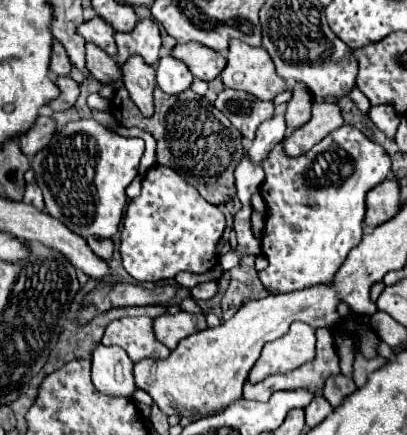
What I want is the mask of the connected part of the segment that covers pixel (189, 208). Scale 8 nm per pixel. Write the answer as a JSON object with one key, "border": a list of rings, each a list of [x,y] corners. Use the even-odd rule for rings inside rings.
{"border":[[[156,164],[142,178],[142,194],[126,208],[120,236],[122,266],[138,282],[164,282],[178,272],[204,274],[218,264],[216,246],[224,230],[226,218],[218,206],[208,204],[172,168]]]}

